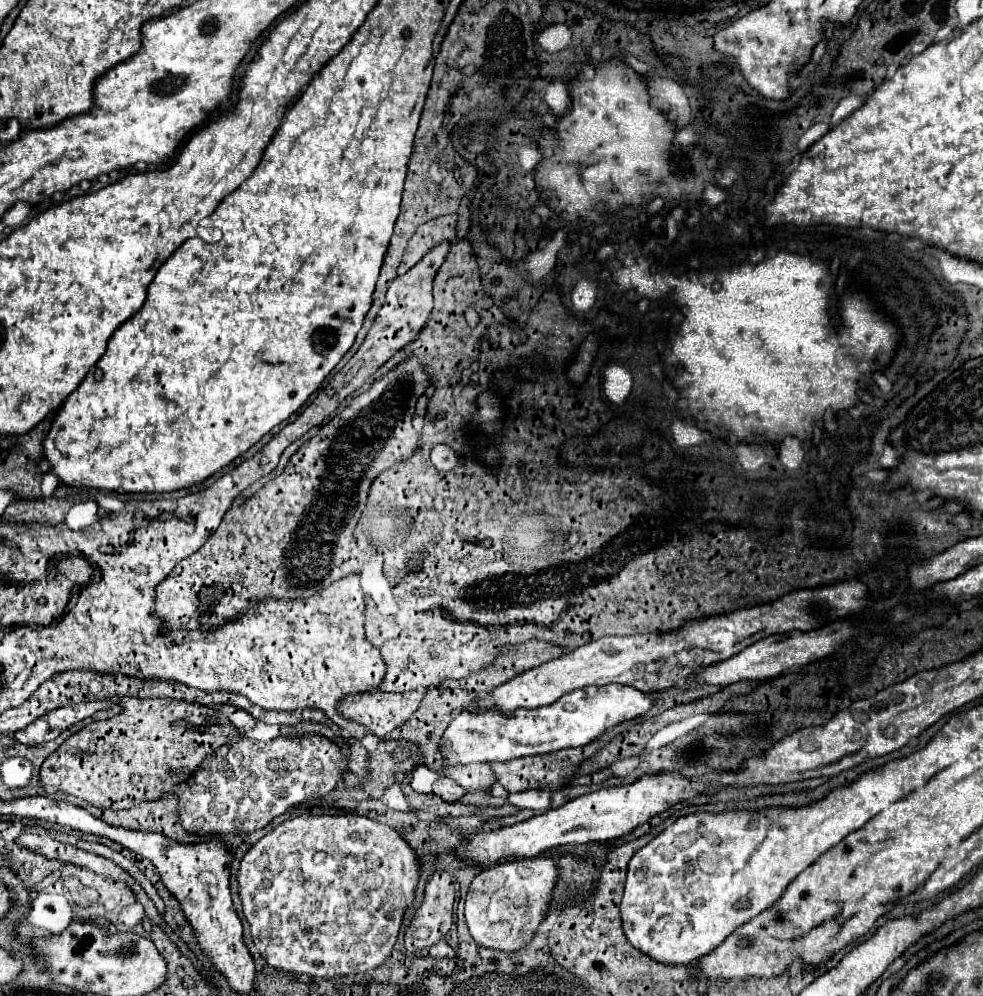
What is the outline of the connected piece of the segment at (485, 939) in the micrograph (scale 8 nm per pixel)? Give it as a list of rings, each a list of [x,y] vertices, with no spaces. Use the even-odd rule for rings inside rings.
[[[552,856],[524,858],[482,870],[468,888],[464,910],[466,924],[476,944],[508,954],[522,950],[536,936],[536,930],[552,906],[558,874],[560,870]]]

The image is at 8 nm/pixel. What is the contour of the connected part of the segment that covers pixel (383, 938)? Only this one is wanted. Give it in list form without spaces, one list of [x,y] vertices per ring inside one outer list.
[[[296,816],[260,838],[238,868],[240,900],[262,958],[278,970],[316,978],[366,974],[390,956],[404,914],[412,906],[422,858],[390,826],[364,816]]]

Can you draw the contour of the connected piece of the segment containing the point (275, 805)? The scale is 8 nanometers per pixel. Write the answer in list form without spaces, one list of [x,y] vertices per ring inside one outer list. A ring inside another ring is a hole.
[[[302,734],[302,736],[278,736],[272,742],[260,742],[254,738],[240,738],[236,744],[228,748],[226,756],[210,758],[178,794],[178,818],[188,834],[204,836],[204,834],[252,834],[264,826],[268,826],[274,818],[284,812],[290,812],[294,806],[328,796],[338,782],[344,782],[348,772],[348,756],[342,754],[340,746],[320,734]]]

